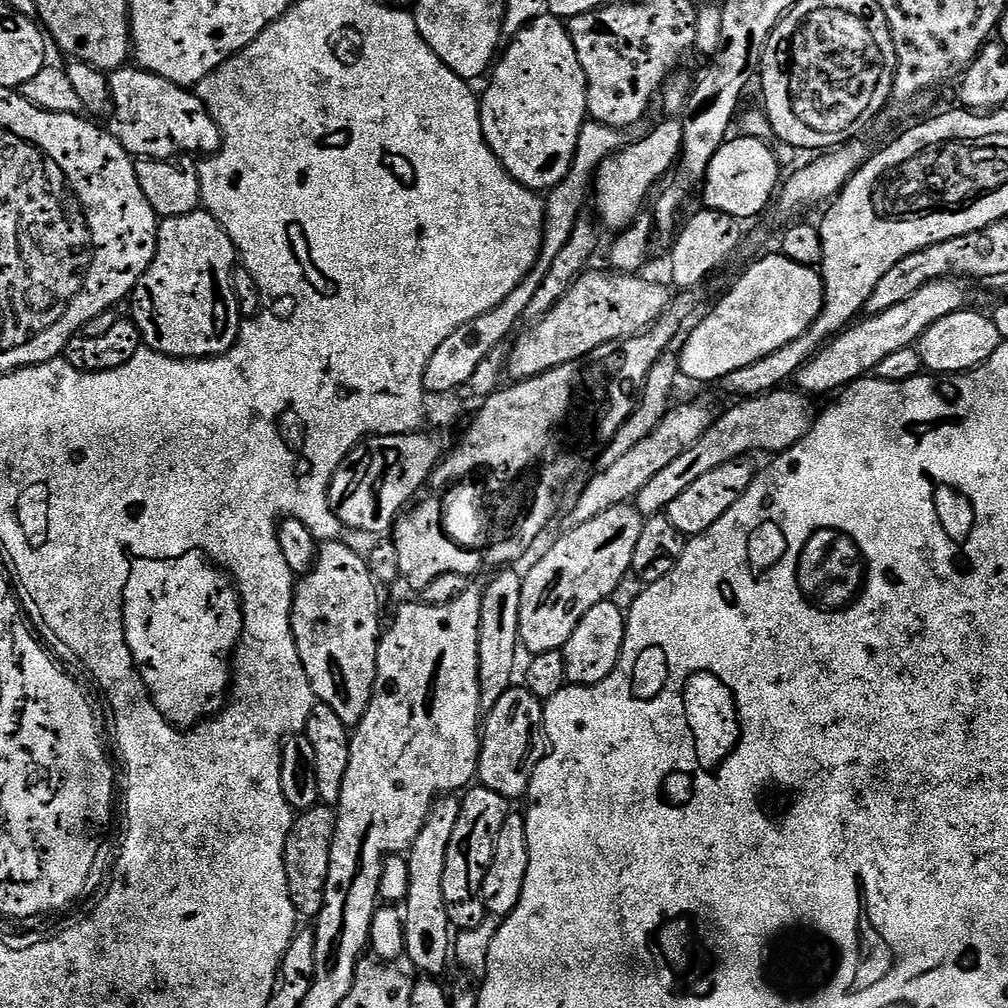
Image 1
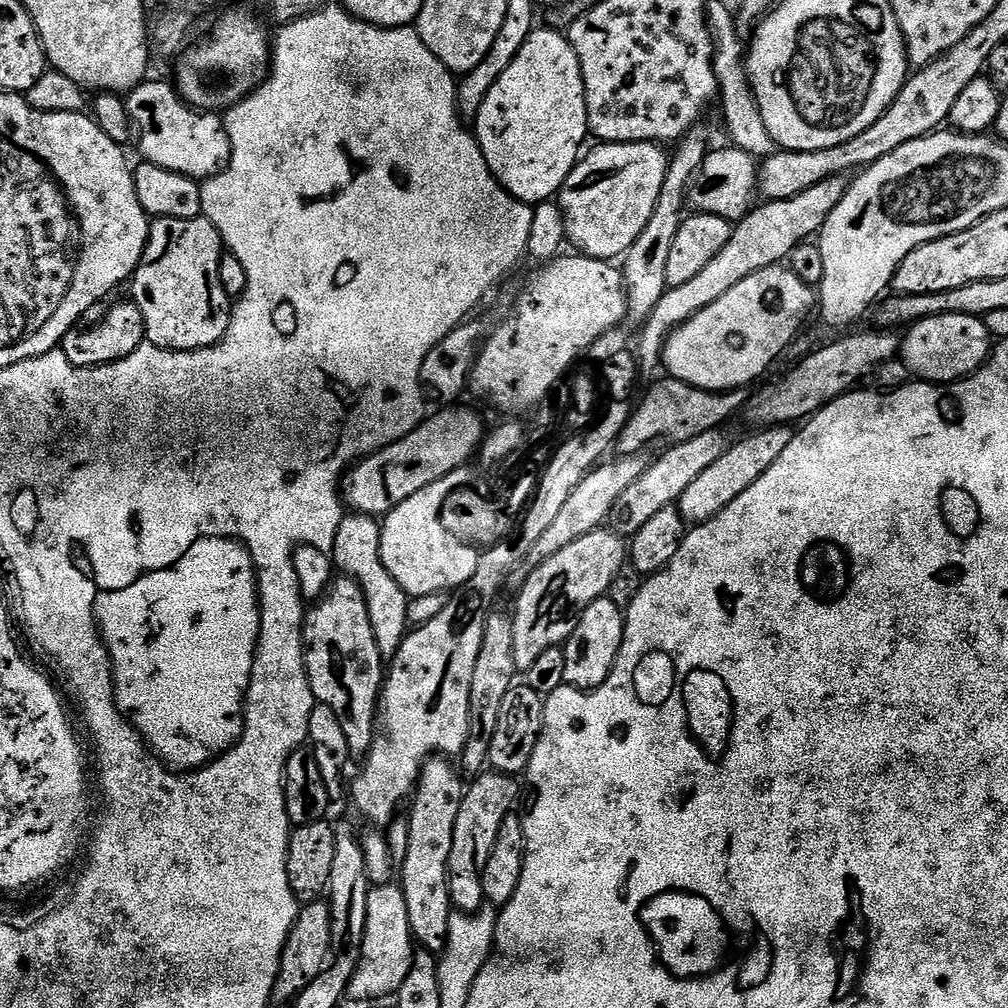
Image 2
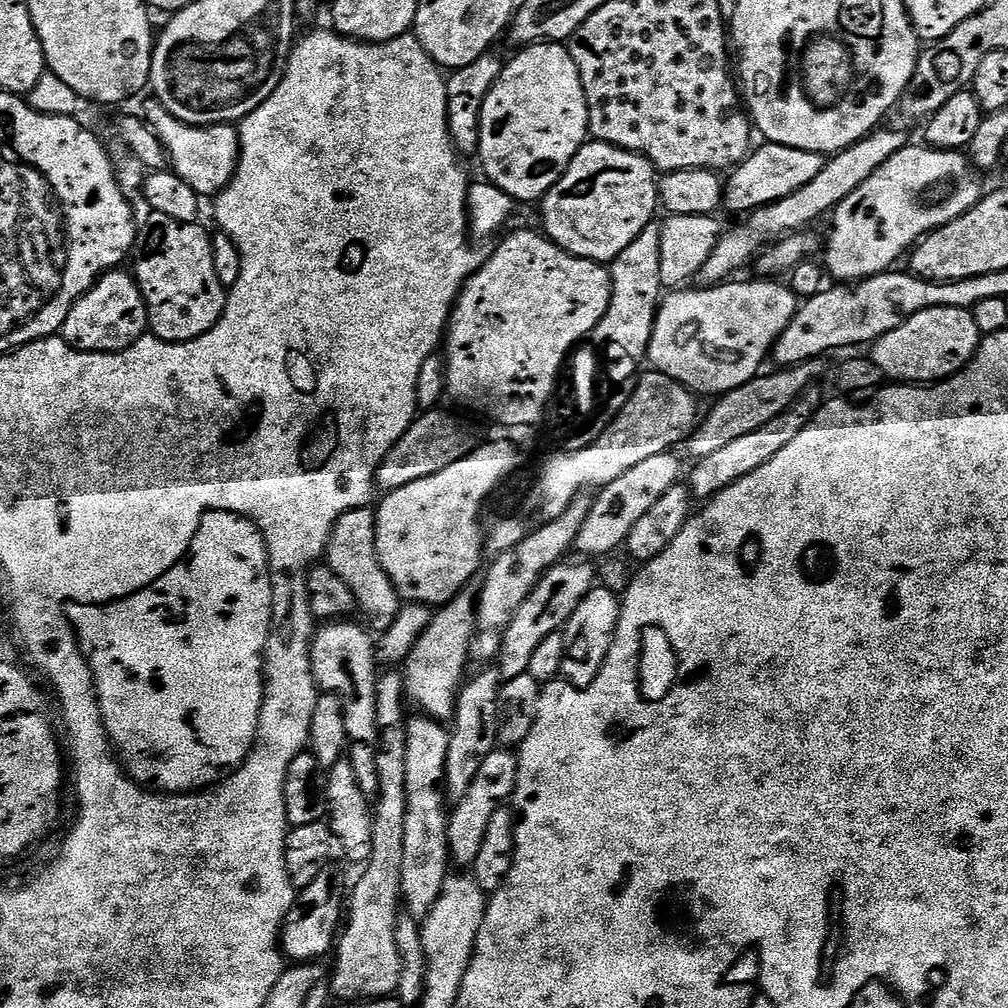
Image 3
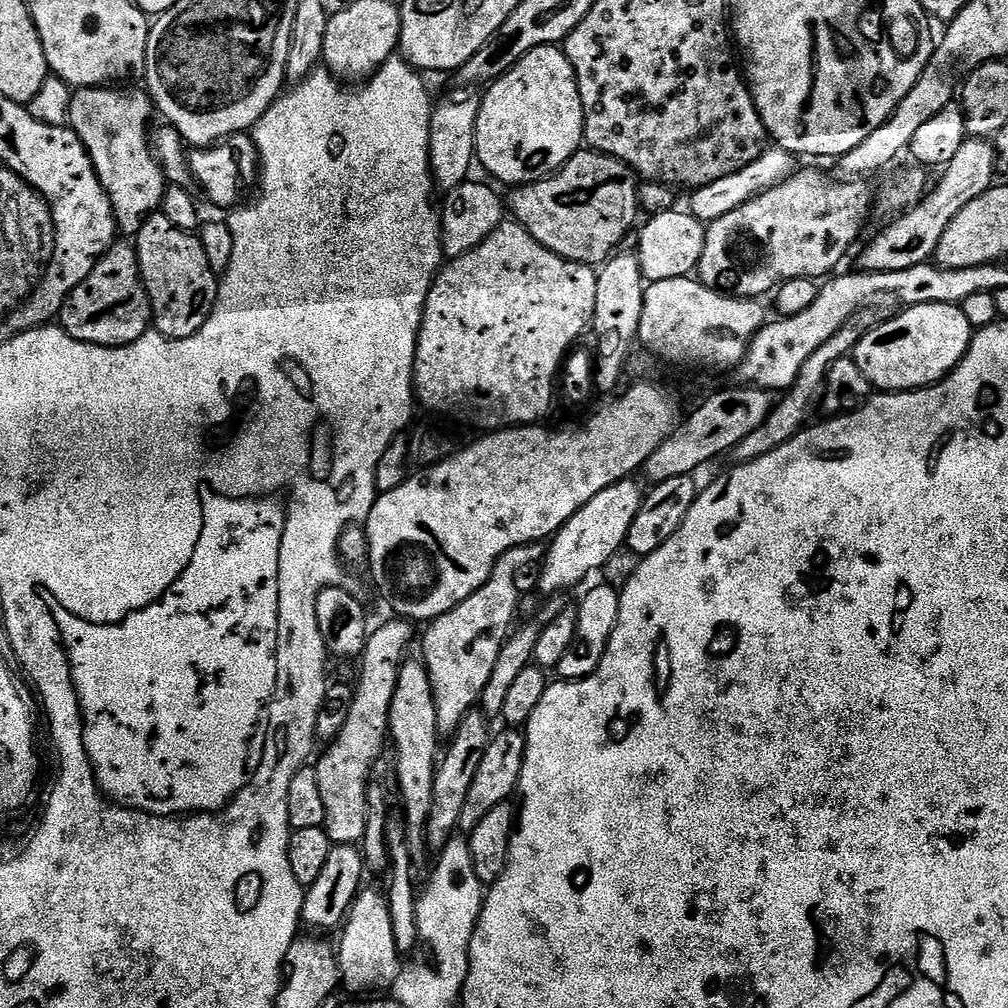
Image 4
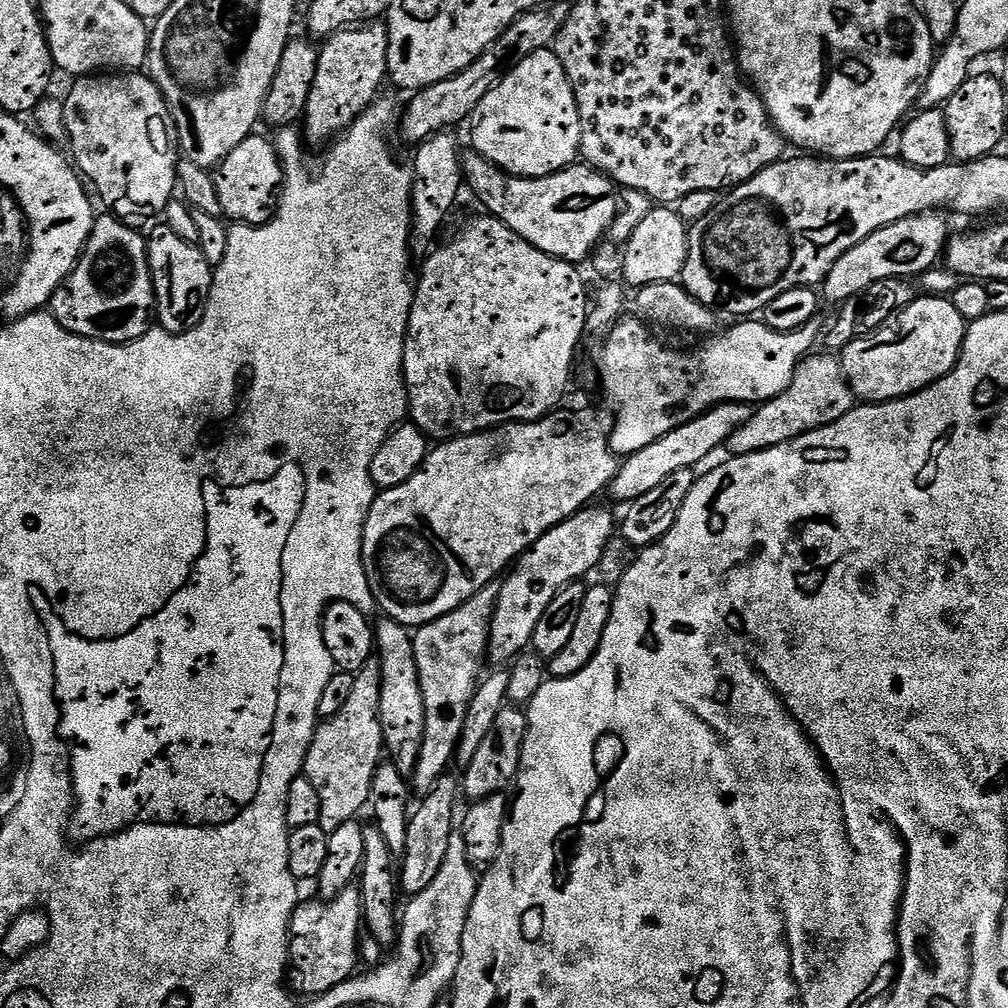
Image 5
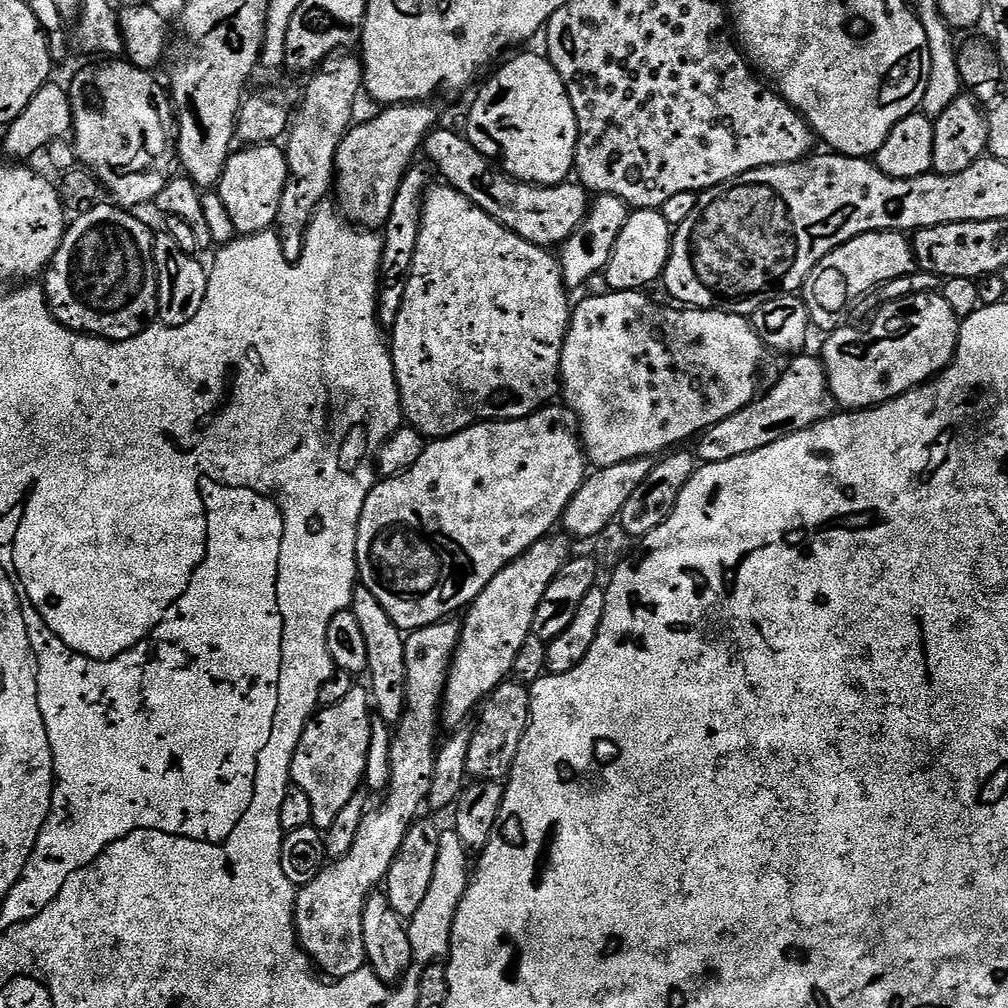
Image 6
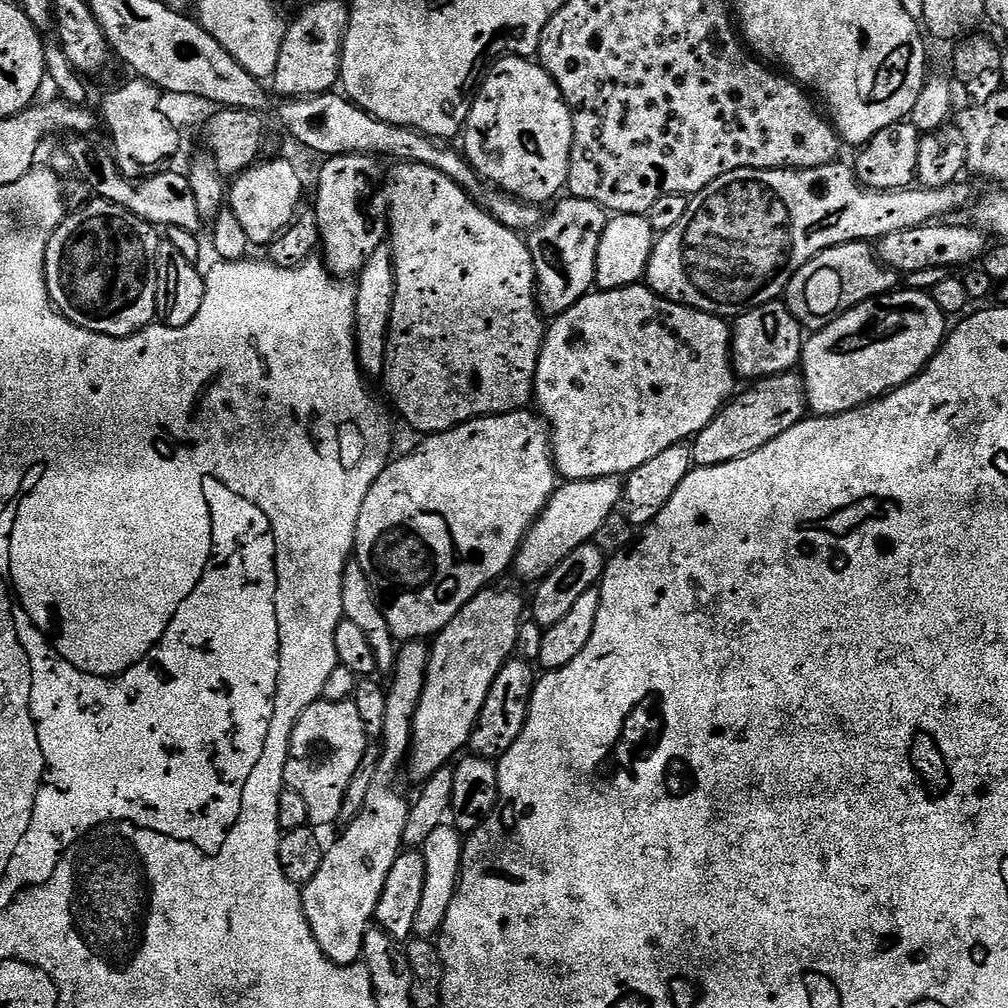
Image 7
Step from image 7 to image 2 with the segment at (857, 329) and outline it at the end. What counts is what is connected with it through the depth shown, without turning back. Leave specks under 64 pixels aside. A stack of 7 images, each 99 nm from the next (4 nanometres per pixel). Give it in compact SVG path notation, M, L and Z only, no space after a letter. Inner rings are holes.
M938 314L915 321L902 336L902 359L913 377L933 384L950 384L973 372L988 359L994 341L983 319L966 314Z

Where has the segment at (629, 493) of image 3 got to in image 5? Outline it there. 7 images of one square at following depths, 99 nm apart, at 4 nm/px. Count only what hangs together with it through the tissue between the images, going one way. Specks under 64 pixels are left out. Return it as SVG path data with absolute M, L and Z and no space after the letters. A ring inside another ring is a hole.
M596 507L578 511L569 520L551 528L545 536L538 538L533 548L515 561L511 571L503 577L488 631L486 656L496 663L493 665L504 666L515 661L531 645L538 622L542 622L542 614L546 614L546 606L550 606L566 586L583 581L587 572L595 573L602 550L606 550L618 528L617 517L612 517L604 508Z

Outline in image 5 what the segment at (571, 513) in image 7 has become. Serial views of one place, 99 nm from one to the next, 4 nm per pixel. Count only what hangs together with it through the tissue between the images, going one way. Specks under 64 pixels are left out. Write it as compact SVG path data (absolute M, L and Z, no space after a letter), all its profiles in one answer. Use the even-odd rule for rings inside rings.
M738 402L719 404L709 412L704 412L698 418L688 421L687 424L678 426L670 434L658 438L658 442L627 457L611 482L610 493L612 492L614 499L621 500L621 505L627 506L633 504L638 498L642 498L642 494L654 490L654 486L659 486L664 479L670 478L670 474L687 468L695 469L696 464L702 463L715 448L723 449L728 439L734 434L734 430L750 422L753 411L753 405L750 404Z

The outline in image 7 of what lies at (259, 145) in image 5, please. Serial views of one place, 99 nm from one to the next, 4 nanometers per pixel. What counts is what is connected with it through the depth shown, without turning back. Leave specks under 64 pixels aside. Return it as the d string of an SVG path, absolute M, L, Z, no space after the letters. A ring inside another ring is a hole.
M266 160L241 172L231 181L226 192L227 207L238 217L252 246L267 246L275 242L296 219L302 208L300 199L304 196L304 180L290 161Z

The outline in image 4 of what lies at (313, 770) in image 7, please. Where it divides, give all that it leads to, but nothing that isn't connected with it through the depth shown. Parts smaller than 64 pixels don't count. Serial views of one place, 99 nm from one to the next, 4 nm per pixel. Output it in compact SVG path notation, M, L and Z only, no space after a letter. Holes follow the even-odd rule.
M391 618L385 624L380 624L371 629L364 652L358 658L360 664L360 677L354 680L354 691L352 693L352 705L350 714L346 718L346 724L342 730L327 745L328 748L320 756L320 761L314 764L316 777L318 778L318 790L322 793L322 803L326 805L326 818L323 829L332 839L333 845L354 844L359 845L366 834L366 794L368 786L373 779L372 767L380 756L384 744L386 748L386 737L388 736L388 714L390 702L394 696L394 686L398 684L400 666L406 658L404 651L412 640L413 625L403 618Z

